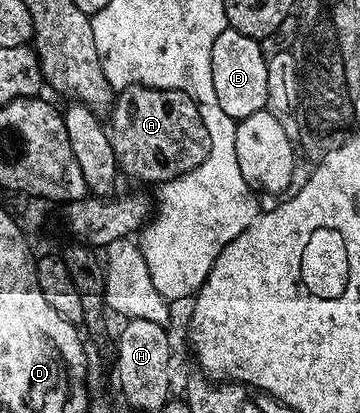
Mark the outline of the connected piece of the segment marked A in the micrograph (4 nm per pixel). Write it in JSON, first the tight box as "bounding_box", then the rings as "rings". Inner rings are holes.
{"bounding_box":[107,84,209,186],"rings":[[[132,84],[120,89],[111,105],[113,113],[107,119],[107,131],[118,169],[126,177],[150,180],[153,186],[160,186],[167,180],[195,170],[195,166],[199,166],[209,156],[209,125],[202,109],[200,112],[197,108],[200,108],[198,101],[177,88],[148,88],[142,84]]]}

